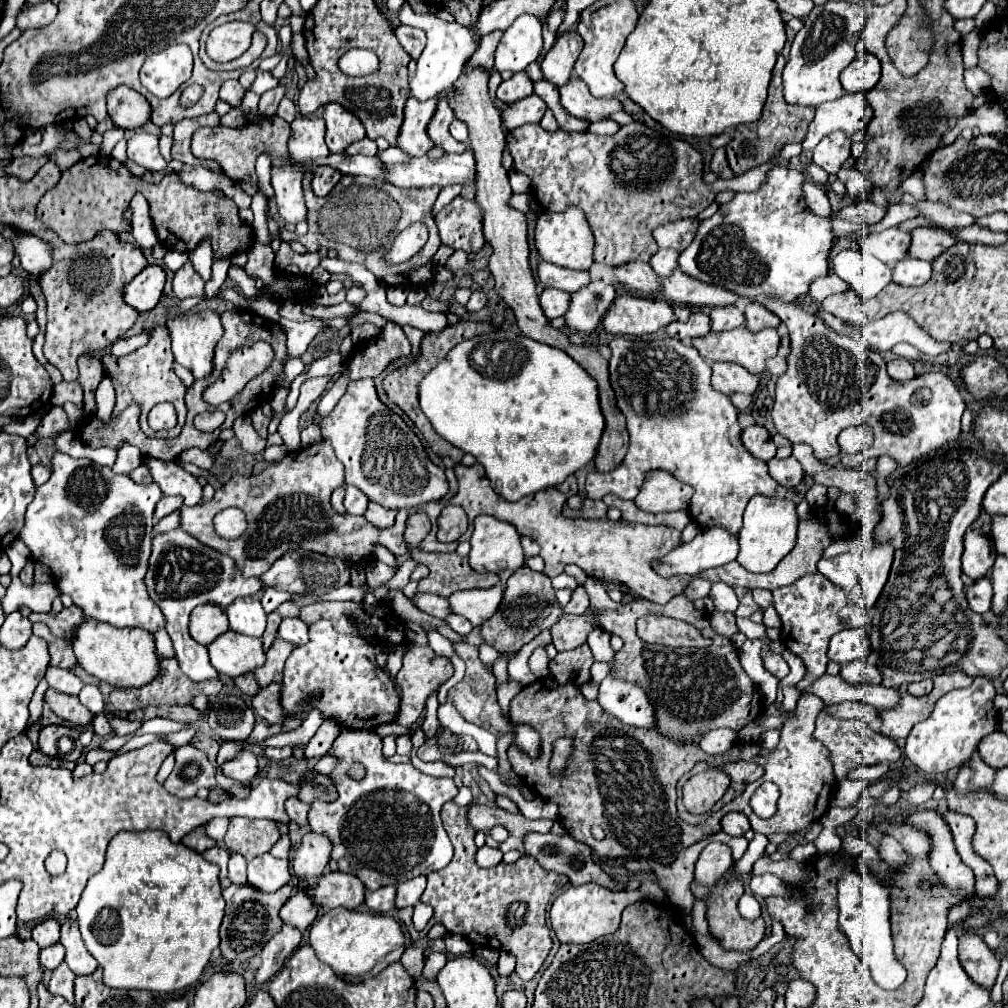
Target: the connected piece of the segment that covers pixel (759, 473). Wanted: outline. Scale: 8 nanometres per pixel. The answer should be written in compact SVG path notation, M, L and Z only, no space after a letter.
M613 338L609 342L611 360L609 360L609 374L611 386L615 390L617 406L627 418L627 430L631 436L629 452L623 464L611 474L589 472L587 476L587 494L593 500L601 500L607 494L615 494L623 500L633 500L643 484L643 478L649 470L663 468L671 472L685 484L695 488L691 498L689 514L701 528L709 526L725 526L729 532L737 534L741 528L741 516L747 502L755 494L769 494L777 492L777 482L769 476L767 464L755 458L745 446L741 444L741 426L737 422L737 408L731 404L729 396L711 388L711 368L699 356L693 346L685 346L681 340L663 338L663 340L625 340Z

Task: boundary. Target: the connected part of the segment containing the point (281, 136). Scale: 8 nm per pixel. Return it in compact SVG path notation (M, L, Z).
M277 114L259 116L257 122L247 122L243 128L227 128L227 126L199 128L193 134L193 140L191 140L191 152L197 158L217 160L221 164L225 176L229 176L231 180L243 180L247 174L255 172L255 160L263 152L269 154L271 166L287 166L287 164L291 164L291 154L287 150L289 134L291 134L289 122L285 122Z

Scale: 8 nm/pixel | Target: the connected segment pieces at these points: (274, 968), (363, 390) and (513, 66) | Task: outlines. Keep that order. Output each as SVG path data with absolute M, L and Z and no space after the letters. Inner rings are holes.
M289 924L283 926L283 930L279 934L275 934L263 948L261 952L261 966L255 974L255 980L257 984L265 984L269 982L281 968L283 968L283 962L287 956L291 956L295 952L295 948L299 946L301 942L301 932Z
M361 378L361 380L349 382L347 392L337 402L333 412L329 416L325 416L325 418L315 416L315 422L321 426L323 438L331 440L337 460L345 466L345 484L357 486L361 492L365 492L365 496L371 502L381 502L381 506L385 506L387 510L417 508L421 504L427 504L427 502L433 502L433 500L441 500L449 492L445 472L429 460L421 440L405 424L405 420L399 414L395 414L393 410L389 410L379 400L375 382L371 378Z
M523 14L503 32L503 38L495 50L495 70L521 72L537 60L541 48L541 22L531 14Z

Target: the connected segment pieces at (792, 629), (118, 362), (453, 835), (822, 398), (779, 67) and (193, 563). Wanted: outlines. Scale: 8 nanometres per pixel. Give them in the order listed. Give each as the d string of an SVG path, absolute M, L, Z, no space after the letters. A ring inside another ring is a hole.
M813 574L813 576L803 576L797 582L773 590L773 606L781 618L781 642L785 644L787 650L791 650L797 658L803 660L805 664L805 676L797 684L797 690L803 692L809 688L809 682L813 678L821 678L825 674L827 666L827 646L829 638L845 630L847 626L865 626L869 622L867 612L857 608L857 606L847 606L847 596L841 588L833 586L823 574Z
M157 326L153 328L153 334L151 334L151 340L137 348L135 352L127 354L127 356L121 356L121 358L115 358L111 354L105 354L103 356L103 366L105 366L105 374L113 380L113 386L115 386L115 392L117 392L117 404L115 404L115 416L119 416L129 404L139 404L141 408L141 416L139 416L139 422L141 422L141 430L147 434L147 436L153 436L153 438L177 438L177 434L181 434L183 426L185 426L185 416L187 416L187 408L185 408L185 394L187 394L187 388L183 386L181 378L173 372L173 352L171 352L171 338L169 338L169 330L165 326ZM159 402L171 402L177 410L177 426L167 430L167 432L153 432L147 424L147 414L149 410L159 404Z
M447 802L441 810L443 826L455 846L455 856L443 870L427 874L427 888L421 902L433 906L433 918L427 926L443 924L447 932L465 936L475 946L507 950L517 958L517 976L531 980L551 950L549 928L545 926L545 908L551 896L561 890L569 878L545 872L531 856L521 856L515 864L501 862L495 868L479 868L475 860L475 830L469 826L465 808Z
M765 298L763 304L781 318L791 336L791 352L787 372L777 380L775 404L773 404L773 424L779 434L791 442L807 442L813 448L813 454L821 460L833 458L839 454L837 436L849 426L867 424L873 430L871 456L887 454L899 468L907 468L911 462L937 454L939 448L957 440L959 420L963 414L963 398L959 396L957 386L945 372L925 372L907 382L893 380L885 370L885 360L865 342L857 342L845 334L829 330L817 316L805 312L803 308L781 302L777 298Z
M779 56L777 64L773 68L773 78L771 78L771 84L769 84L769 96L767 96L767 102L765 102L761 118L757 122L751 122L751 124L737 126L733 140L725 146L729 166L737 176L747 172L747 170L751 170L751 168L755 168L755 166L759 166L759 164L763 164L763 162L767 162L773 154L779 152L779 148L783 144L803 142L803 138L807 134L807 126L811 124L811 120L815 116L815 108L813 106L791 106L791 104L785 102L785 98L783 98L783 82L781 82L781 72L783 72L785 64L787 64L787 58Z
M175 528L167 534L159 534L153 538L153 552L149 558L149 572L145 576L145 584L151 598L167 618L167 634L173 640L173 648L183 674L187 674L193 682L219 680L219 672L209 662L207 648L197 644L189 636L189 614L193 612L195 606L207 602L215 602L221 608L227 608L235 598L259 592L263 588L261 580L243 578L229 556L217 554L217 550L207 548L181 528Z

